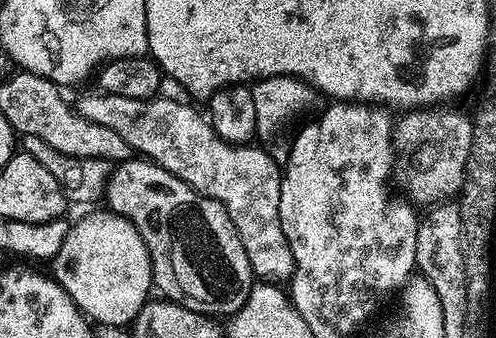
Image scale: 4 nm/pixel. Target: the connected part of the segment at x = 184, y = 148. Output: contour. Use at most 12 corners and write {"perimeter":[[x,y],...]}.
{"perimeter":[[159,95],[75,109],[220,201],[257,278],[284,283],[281,166]]}

